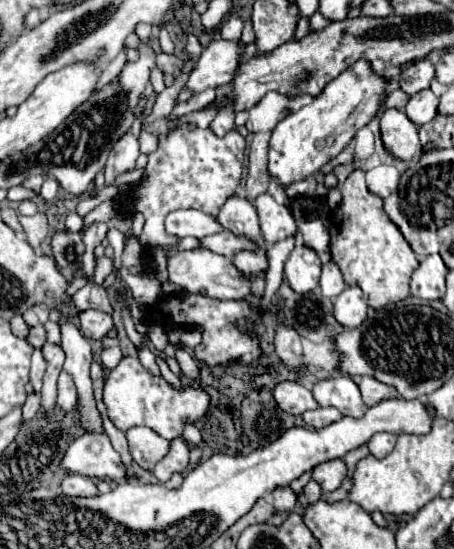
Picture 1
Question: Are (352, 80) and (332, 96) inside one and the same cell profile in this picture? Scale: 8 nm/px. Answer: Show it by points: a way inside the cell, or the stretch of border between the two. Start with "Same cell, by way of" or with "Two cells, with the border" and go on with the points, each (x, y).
Same cell, by way of (340, 85)

